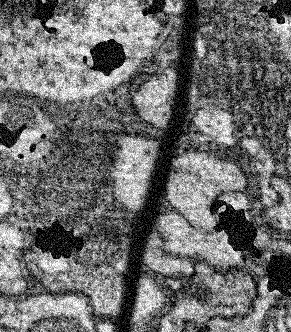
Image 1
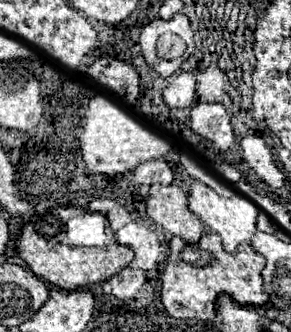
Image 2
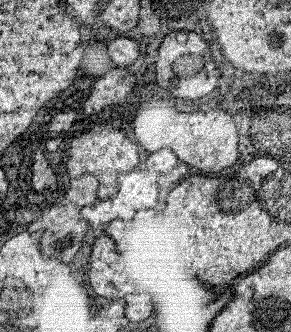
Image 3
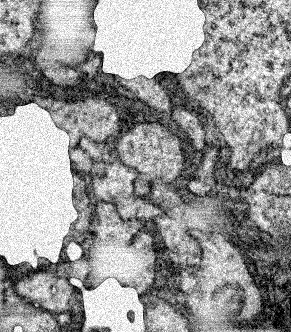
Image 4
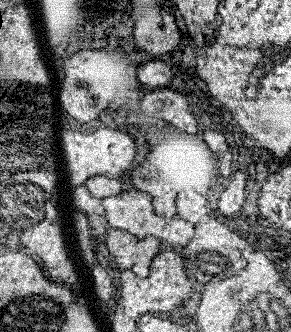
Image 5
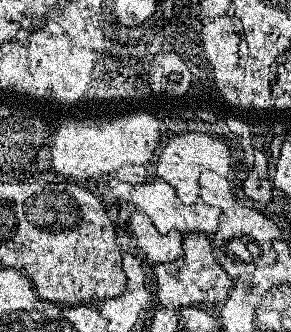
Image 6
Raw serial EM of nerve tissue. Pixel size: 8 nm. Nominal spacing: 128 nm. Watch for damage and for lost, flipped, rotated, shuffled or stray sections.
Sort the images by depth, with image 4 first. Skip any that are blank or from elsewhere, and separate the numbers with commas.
4, 3, 5, 6, 1, 2

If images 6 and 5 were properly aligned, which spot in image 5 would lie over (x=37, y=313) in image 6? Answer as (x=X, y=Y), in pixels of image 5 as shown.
(x=49, y=295)

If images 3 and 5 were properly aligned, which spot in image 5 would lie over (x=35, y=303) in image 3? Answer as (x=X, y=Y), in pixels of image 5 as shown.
(x=233, y=322)

